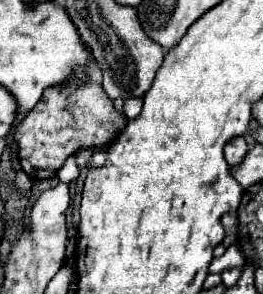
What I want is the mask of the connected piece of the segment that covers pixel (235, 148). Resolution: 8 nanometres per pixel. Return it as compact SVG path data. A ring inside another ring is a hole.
M241 135L235 137L235 139L231 139L231 141L225 145L225 159L227 159L229 165L241 163L243 157L245 157L245 153L247 153L247 143L245 143L245 139L243 139Z

